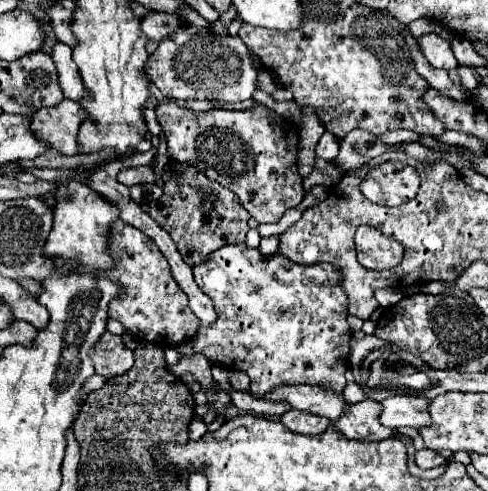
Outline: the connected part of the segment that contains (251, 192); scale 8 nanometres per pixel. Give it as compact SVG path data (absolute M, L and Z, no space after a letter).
M175 100L157 104L155 114L167 138L169 158L187 162L207 174L207 178L227 186L257 222L279 222L285 210L301 204L297 128L283 116L261 104L251 110L193 112L175 104Z

